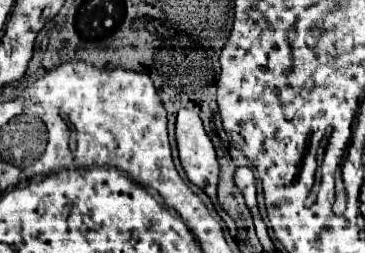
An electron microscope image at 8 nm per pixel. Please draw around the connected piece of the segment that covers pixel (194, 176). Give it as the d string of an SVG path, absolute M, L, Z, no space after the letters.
M180 109L178 111L178 117L176 117L176 141L178 141L178 153L180 153L180 161L182 161L182 167L188 175L188 179L198 185L214 203L218 215L224 219L224 221L232 221L232 217L220 207L218 203L218 197L216 197L216 187L218 187L218 179L220 179L220 163L216 159L216 151L214 151L214 145L210 141L210 137L206 135L204 131L204 125L198 117L198 113L190 111L190 109Z

